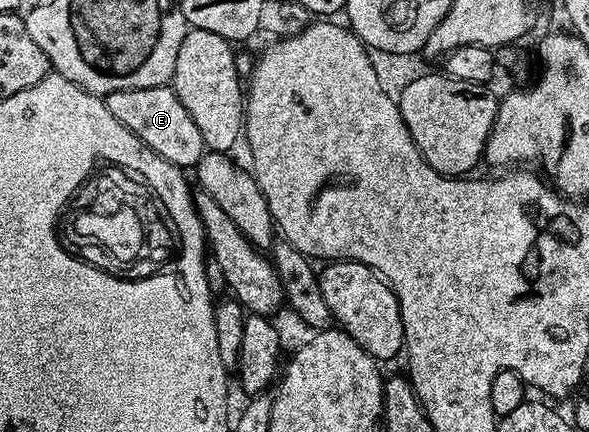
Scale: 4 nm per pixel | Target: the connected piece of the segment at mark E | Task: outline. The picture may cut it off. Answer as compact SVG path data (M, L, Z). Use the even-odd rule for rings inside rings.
M170 85L112 91L105 94L104 100L110 114L119 123L124 123L124 127L128 127L128 131L132 131L132 135L139 137L149 149L156 151L161 162L167 161L183 171L190 171L197 166L202 154L207 152L195 120Z

